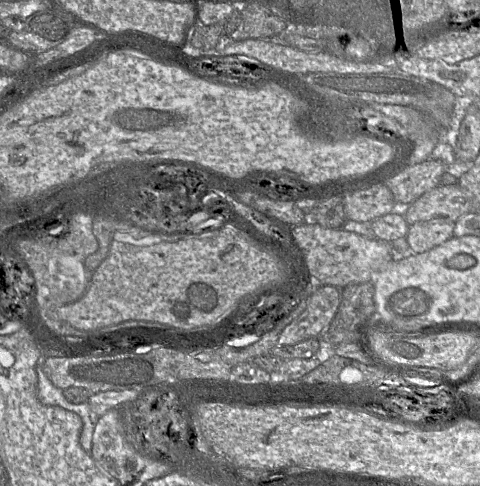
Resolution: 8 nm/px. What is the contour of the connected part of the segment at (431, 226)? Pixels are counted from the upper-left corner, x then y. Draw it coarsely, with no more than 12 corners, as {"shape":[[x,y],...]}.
{"shape":[[417,222],[406,241],[426,252],[453,237],[454,223]]}

